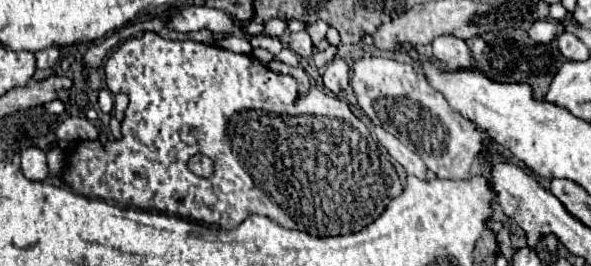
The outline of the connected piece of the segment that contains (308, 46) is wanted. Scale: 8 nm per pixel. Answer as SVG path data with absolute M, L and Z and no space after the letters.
M300 31L300 33L292 33L290 35L290 49L300 55L302 59L310 59L312 57L312 41L310 41L310 35L306 31Z

